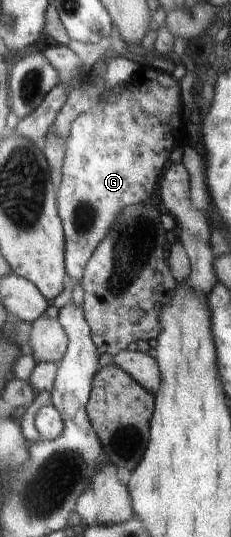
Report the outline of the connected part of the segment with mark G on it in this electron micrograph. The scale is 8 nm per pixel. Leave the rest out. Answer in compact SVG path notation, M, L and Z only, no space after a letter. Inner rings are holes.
M139 67L126 84L116 89L113 98L96 103L73 122L70 138L64 146L65 157L59 199L60 216L67 240L67 264L73 285L84 278L84 269L92 254L117 224L117 215L127 205L145 203L157 185L157 177L175 147L175 135L181 131L179 85L171 74L151 67Z

